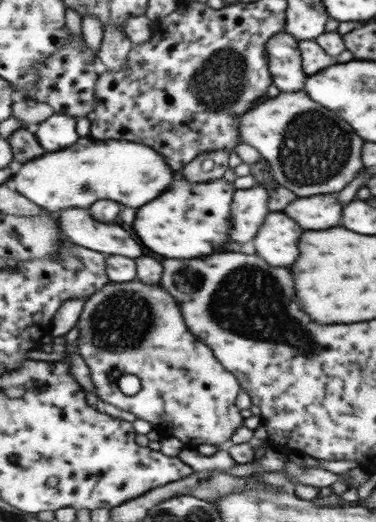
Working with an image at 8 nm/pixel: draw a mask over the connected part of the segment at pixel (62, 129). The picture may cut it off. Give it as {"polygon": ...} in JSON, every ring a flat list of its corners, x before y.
{"polygon":[[55,114,35,128,35,132,48,152,64,150,82,138,77,133,77,118,65,114]]}

